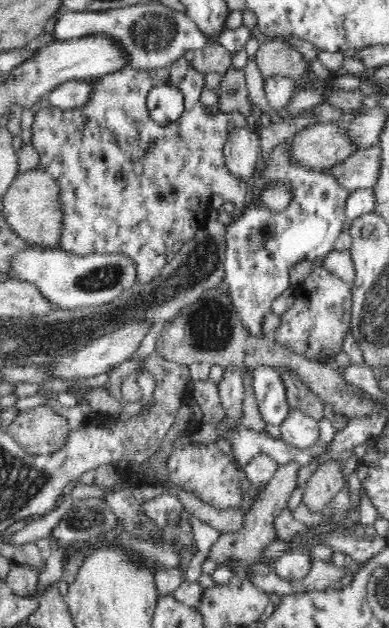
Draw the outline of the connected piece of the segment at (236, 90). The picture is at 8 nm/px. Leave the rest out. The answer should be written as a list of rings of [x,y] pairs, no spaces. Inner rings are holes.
[[[230,67],[223,75],[219,88],[216,88],[215,92],[218,95],[217,106],[222,111],[233,109],[243,111],[242,115],[248,122],[250,121],[251,104],[249,104],[249,90],[245,87],[244,70]]]

